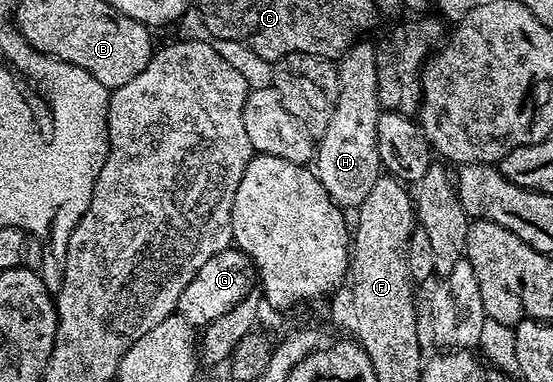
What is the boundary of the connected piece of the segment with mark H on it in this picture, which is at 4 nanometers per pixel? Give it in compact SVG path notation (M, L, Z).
M365 41L354 42L336 63L339 96L325 133L315 146L315 173L319 184L323 184L333 203L342 208L361 206L383 174L377 147L377 121L383 112L377 98L377 52L372 41Z

